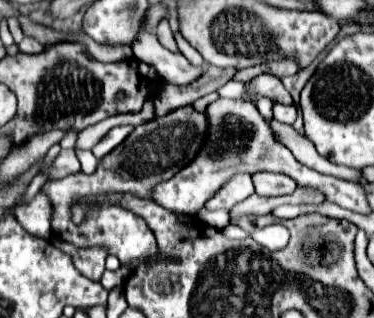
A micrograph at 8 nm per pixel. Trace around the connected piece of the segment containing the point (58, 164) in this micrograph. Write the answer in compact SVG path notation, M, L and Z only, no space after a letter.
M61 150L61 154L53 162L53 170L49 176L51 178L63 178L63 176L77 174L80 170L79 158L77 158L75 150Z

